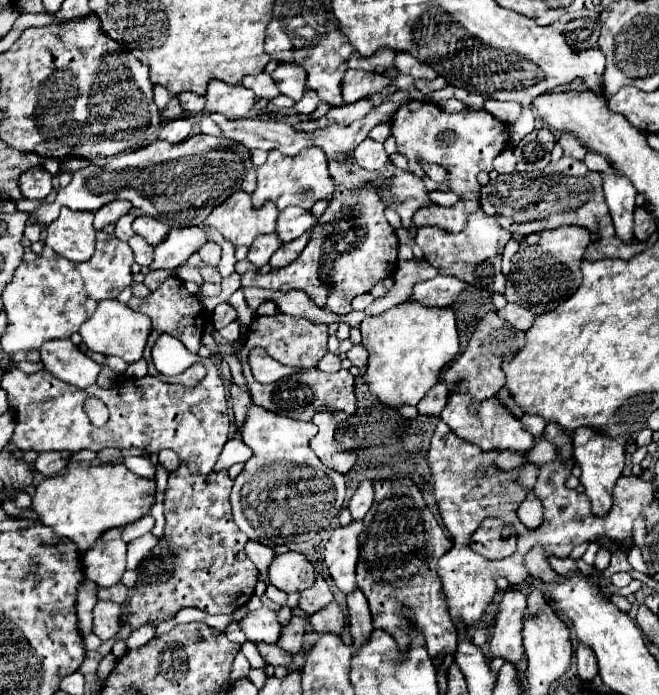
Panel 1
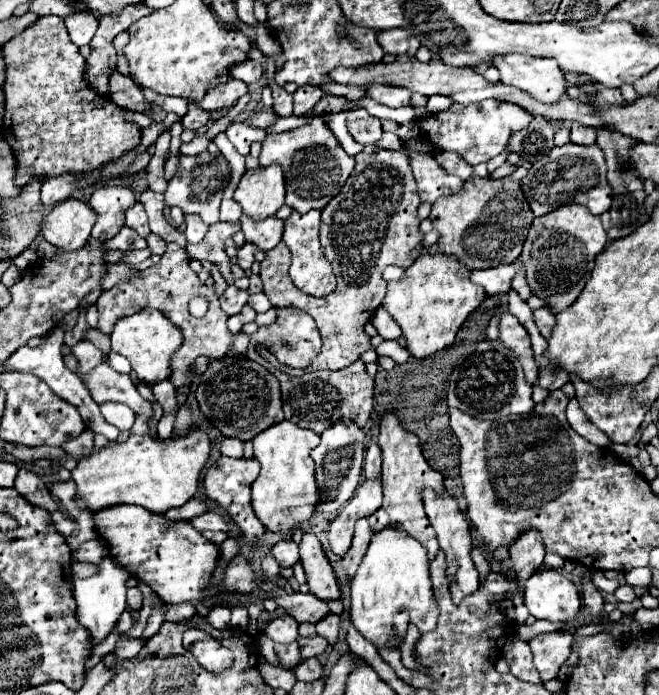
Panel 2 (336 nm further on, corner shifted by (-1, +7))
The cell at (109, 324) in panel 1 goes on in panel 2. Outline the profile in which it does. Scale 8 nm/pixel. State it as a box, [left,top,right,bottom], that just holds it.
[111,309,183,383]

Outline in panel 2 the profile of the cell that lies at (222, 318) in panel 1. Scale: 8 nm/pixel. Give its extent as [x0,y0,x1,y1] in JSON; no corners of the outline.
[219,285,249,315]

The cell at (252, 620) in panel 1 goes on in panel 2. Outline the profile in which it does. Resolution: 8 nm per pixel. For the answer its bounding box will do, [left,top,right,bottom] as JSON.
[263,615,299,643]

